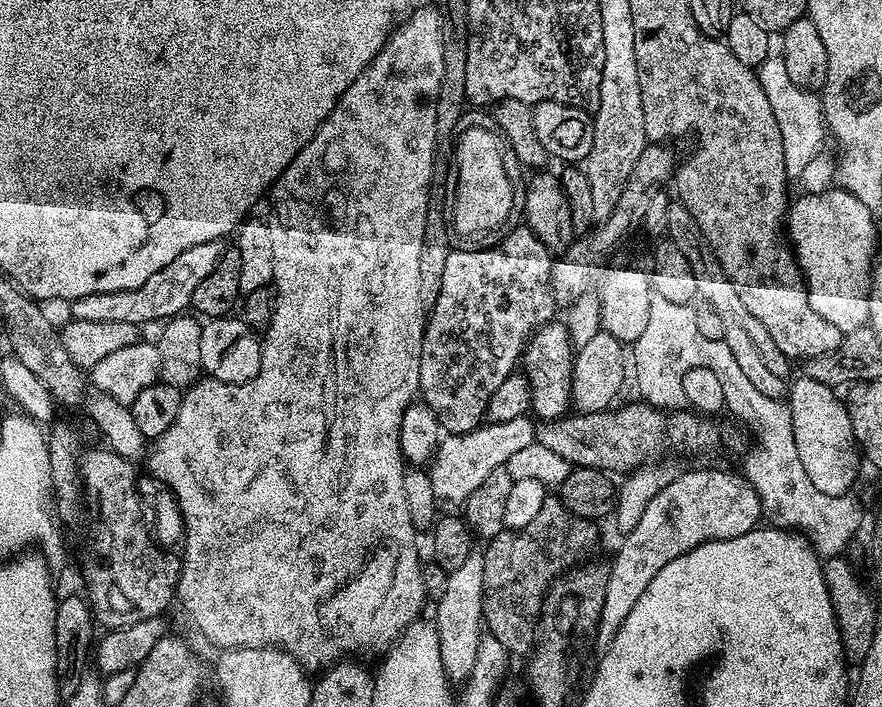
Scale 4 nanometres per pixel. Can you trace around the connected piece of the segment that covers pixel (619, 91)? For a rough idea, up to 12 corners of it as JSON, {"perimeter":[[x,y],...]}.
{"perimeter":[[634,30],[604,40],[586,161],[596,220],[648,140]]}

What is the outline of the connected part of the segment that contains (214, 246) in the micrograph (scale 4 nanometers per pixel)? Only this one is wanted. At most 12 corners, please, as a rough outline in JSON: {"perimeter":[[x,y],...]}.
{"perimeter":[[225,245],[182,250],[142,286],[71,301],[71,319],[167,322],[191,305]]}

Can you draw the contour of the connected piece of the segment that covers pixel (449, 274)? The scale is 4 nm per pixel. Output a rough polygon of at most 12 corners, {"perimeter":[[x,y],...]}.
{"perimeter":[[527,226],[452,250],[427,313],[423,403],[485,423],[558,311]]}

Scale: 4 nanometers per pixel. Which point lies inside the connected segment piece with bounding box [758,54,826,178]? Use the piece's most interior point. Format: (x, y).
(800, 113)

